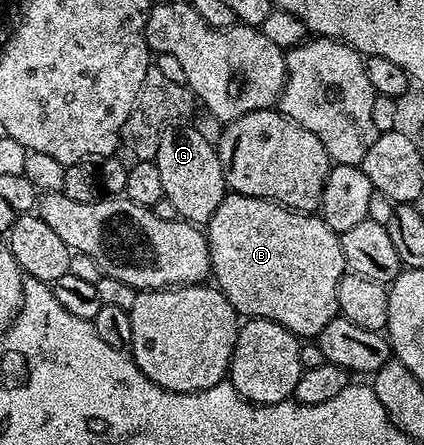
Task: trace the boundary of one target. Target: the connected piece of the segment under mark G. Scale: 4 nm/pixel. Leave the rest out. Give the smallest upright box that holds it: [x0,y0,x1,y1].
[153,125,228,225]

